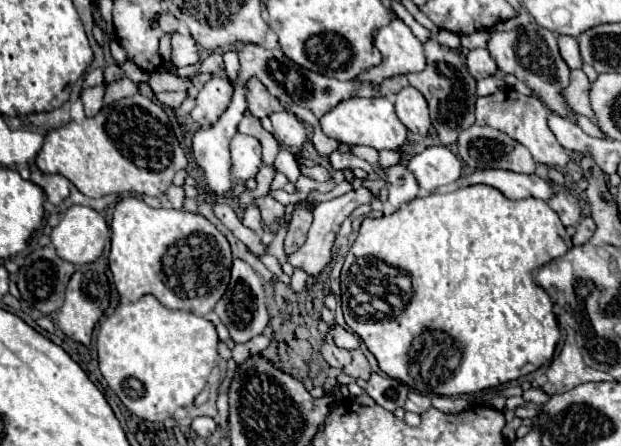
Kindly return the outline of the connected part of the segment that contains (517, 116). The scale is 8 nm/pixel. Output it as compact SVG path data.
M510 89L498 91L488 97L478 97L478 101L476 101L476 123L478 125L490 125L490 127L510 135L512 139L522 143L532 153L534 161L538 161L538 163L544 163L548 167L564 167L570 161L570 155L566 149L562 149L562 145L556 141L556 137L548 129L548 125L546 125L548 113L550 113L548 107L544 103L540 103L538 99L520 95Z

